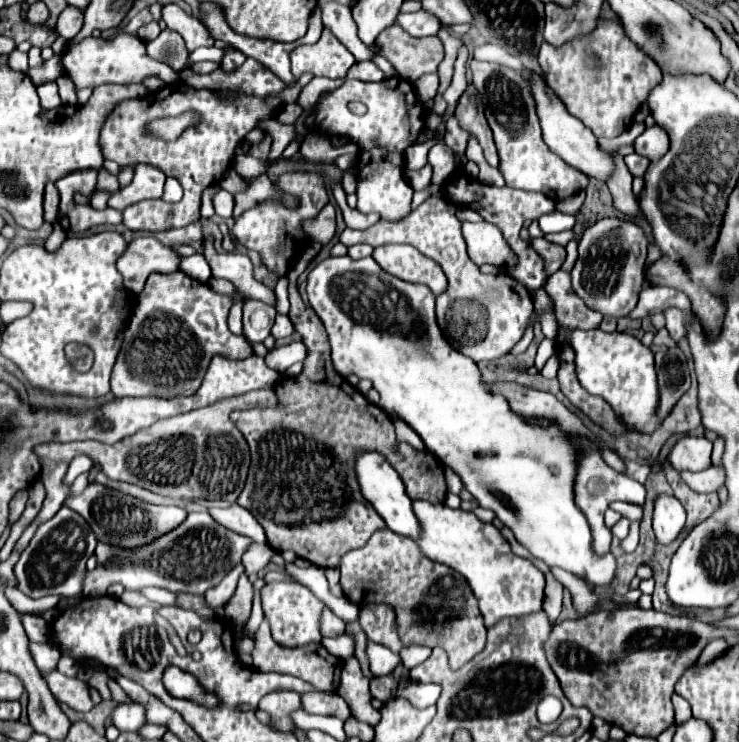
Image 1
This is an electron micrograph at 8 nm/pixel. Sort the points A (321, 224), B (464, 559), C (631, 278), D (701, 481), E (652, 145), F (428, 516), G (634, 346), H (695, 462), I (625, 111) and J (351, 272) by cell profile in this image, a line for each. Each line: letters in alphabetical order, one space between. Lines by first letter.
A
B F
C
D
E
G
H
I
J

